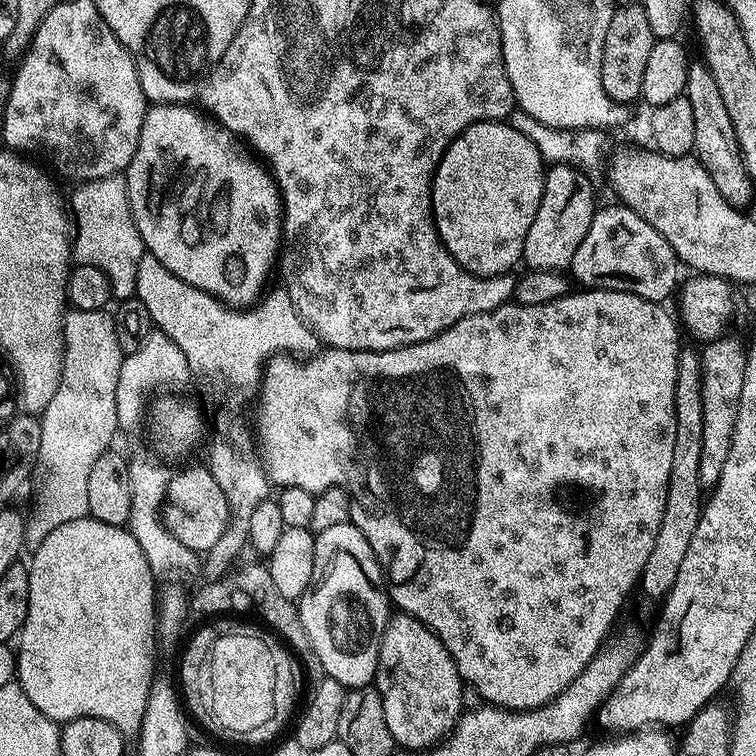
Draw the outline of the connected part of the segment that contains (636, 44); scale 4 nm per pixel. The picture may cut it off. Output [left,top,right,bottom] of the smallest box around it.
[602,3,657,105]

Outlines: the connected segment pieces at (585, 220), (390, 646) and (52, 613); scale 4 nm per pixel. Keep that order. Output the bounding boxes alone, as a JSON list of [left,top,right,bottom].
[[522,164,598,272],[374,615,466,750],[16,515,158,738]]

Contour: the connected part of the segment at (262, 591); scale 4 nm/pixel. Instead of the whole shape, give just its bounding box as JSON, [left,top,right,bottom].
[190,563,324,682]

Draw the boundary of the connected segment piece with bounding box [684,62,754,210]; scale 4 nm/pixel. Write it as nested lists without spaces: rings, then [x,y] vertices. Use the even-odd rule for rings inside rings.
[[[692,62],[688,66],[688,77],[684,87],[684,97],[694,106],[694,146],[692,152],[701,166],[714,178],[714,186],[718,186],[718,194],[730,202],[730,206],[744,210],[752,200],[752,184],[754,178],[746,170],[746,162],[742,158],[742,150],[738,146],[738,138],[734,138],[734,126],[730,122],[730,113],[722,102],[714,76],[702,62]]]

